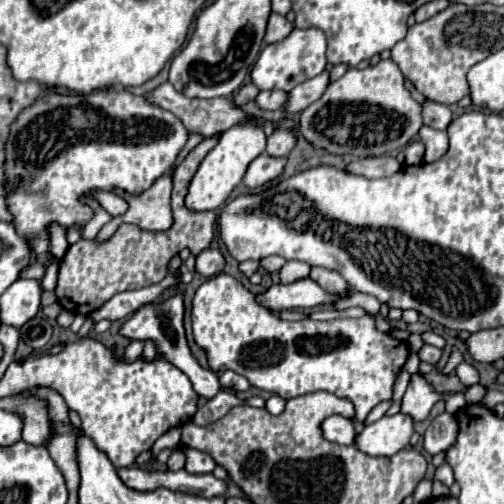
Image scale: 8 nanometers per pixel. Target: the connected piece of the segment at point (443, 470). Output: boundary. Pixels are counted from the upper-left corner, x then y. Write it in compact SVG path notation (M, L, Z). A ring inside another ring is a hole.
M441 464L441 466L435 470L433 480L439 480L439 482L443 482L445 486L451 486L451 484L453 484L453 470L451 470L451 466L449 466L449 464Z

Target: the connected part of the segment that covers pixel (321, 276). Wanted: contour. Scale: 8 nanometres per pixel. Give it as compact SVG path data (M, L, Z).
M313 266L309 276L311 276L315 282L319 282L325 290L329 290L329 292L343 294L345 288L347 288L345 278L343 278L337 270L329 270L329 268L321 268L321 266Z

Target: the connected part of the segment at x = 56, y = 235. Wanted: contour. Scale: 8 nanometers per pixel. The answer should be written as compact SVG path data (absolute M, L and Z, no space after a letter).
M49 222L49 234L51 234L51 250L53 250L53 256L61 258L67 248L69 248L69 242L65 240L65 230L57 224L57 222Z

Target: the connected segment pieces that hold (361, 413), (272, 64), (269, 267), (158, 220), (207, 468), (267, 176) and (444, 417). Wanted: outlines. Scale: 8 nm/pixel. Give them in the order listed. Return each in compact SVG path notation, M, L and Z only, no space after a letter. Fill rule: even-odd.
M219 274L203 282L196 293L191 312L193 338L205 350L209 368L213 372L239 370L239 374L243 374L251 382L251 386L267 390L271 394L279 394L283 398L295 398L317 390L331 392L339 398L347 398L355 406L355 416L359 422L363 422L365 416L379 402L391 400L393 384L411 352L405 340L397 340L389 332L377 330L375 318L371 314L363 314L361 318L341 318L327 322L281 320L279 316L257 304L255 294L229 274Z
M293 28L293 32L287 38L283 38L281 42L275 42L275 44L267 44L261 50L257 62L251 68L251 80L259 90L289 92L289 88L293 88L309 78L315 78L325 70L325 66L327 66L325 50L327 50L327 40L319 28L305 28L305 30Z
M267 256L267 258L261 260L261 266L263 266L263 270L267 270L267 272L281 270L283 264L285 264L285 258L283 258L283 256Z
M161 176L159 180L155 180L155 184L141 192L141 194L129 194L121 188L113 190L119 198L123 198L129 208L125 214L113 217L113 219L105 224L97 235L98 240L107 240L114 233L115 228L123 222L129 222L149 230L149 232L165 232L171 228L173 224L173 212L171 212L171 178Z
M183 446L183 452L187 456L187 462L185 462L187 472L191 472L191 474L213 472L215 462L211 460L211 456L207 452L201 452L201 450L195 450L195 448L189 448L189 446Z
M259 154L247 168L247 174L243 178L245 186L249 188L257 188L257 186L263 186L265 182L277 178L281 174L285 166L285 158L271 158L269 154Z
M443 412L427 428L423 436L423 448L429 454L445 452L455 442L455 436L457 436L457 420L453 414Z

